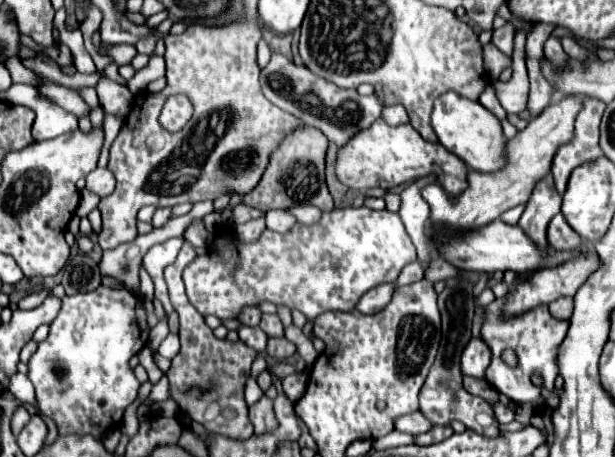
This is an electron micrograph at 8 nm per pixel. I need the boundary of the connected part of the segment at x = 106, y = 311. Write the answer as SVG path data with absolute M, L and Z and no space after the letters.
M98 287L92 293L62 299L62 309L52 321L48 337L38 343L36 353L28 361L28 379L36 389L36 407L56 423L58 435L74 433L100 439L108 429L118 427L126 407L136 399L140 389L140 381L130 367L130 357L148 343L148 331L142 299L128 295L128 291Z

